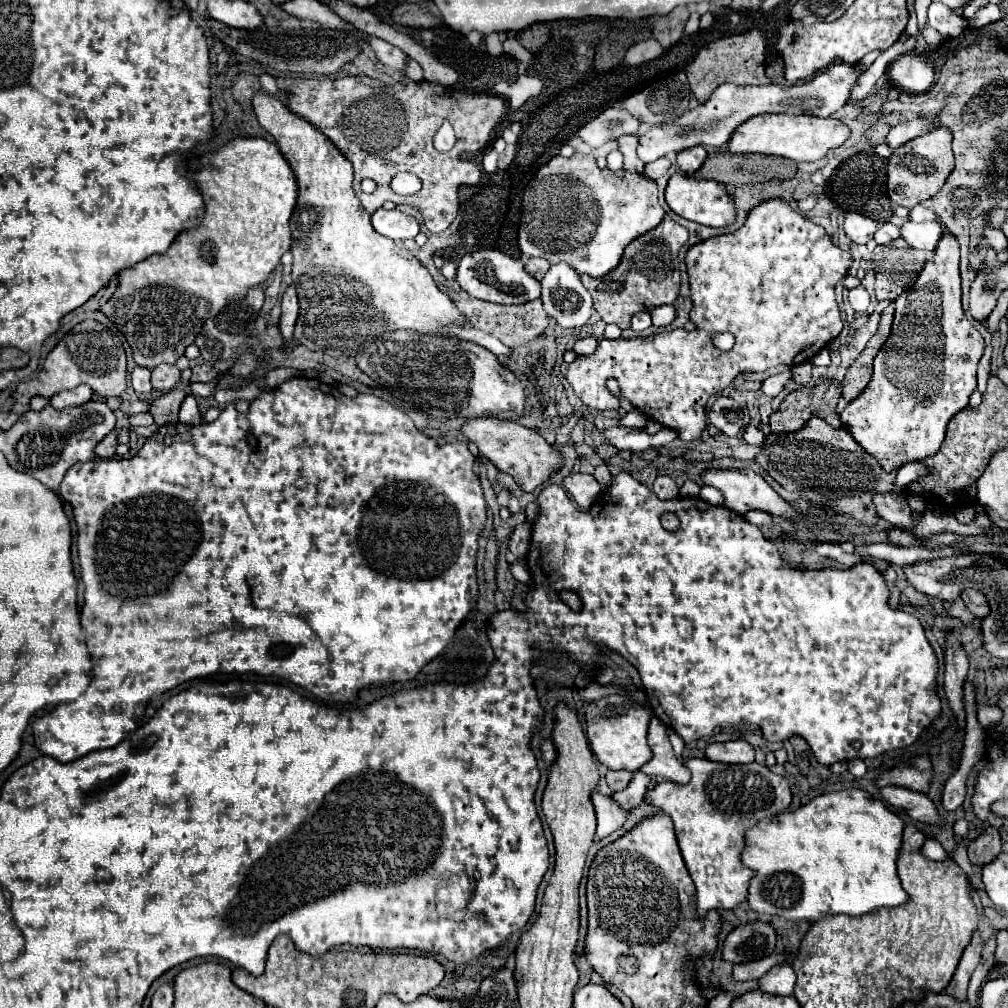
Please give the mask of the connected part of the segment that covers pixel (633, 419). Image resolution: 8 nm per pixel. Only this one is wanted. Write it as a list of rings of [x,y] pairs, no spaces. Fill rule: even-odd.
[[[633,410],[633,412],[629,412],[625,418],[621,418],[621,424],[623,424],[623,426],[639,426],[639,428],[645,428],[647,422],[649,422],[647,416],[641,414],[639,410]]]

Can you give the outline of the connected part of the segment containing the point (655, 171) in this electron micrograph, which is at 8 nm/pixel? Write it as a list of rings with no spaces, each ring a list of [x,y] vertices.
[[[659,158],[659,160],[655,160],[655,162],[651,162],[651,164],[645,166],[643,176],[651,178],[651,180],[657,180],[657,178],[661,178],[669,170],[669,166],[671,166],[671,162],[667,158]]]

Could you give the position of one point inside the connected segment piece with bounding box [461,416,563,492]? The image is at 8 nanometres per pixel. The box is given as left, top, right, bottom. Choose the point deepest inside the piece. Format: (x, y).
(512, 448)

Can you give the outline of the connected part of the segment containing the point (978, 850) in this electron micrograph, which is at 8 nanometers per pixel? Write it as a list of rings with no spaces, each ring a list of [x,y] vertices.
[[[987,828],[979,838],[970,841],[967,851],[971,864],[989,864],[1001,852],[999,832],[995,828]]]

